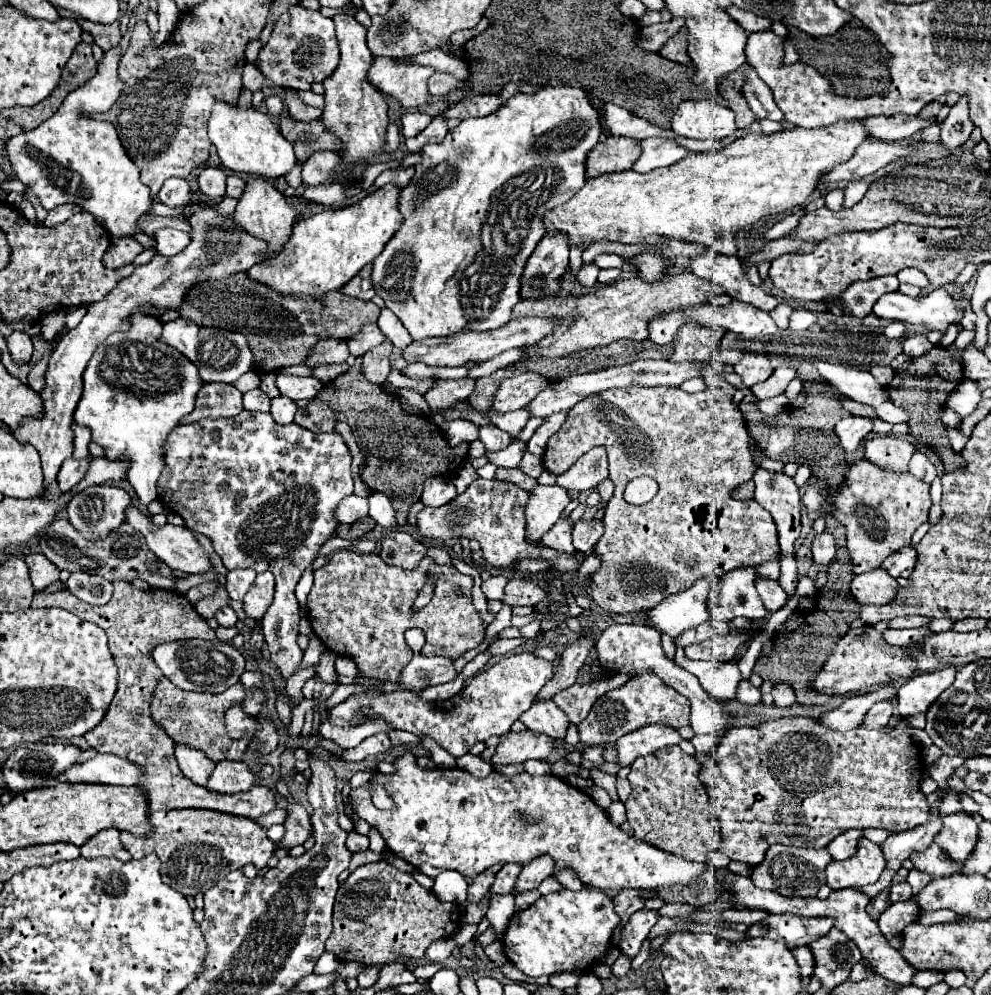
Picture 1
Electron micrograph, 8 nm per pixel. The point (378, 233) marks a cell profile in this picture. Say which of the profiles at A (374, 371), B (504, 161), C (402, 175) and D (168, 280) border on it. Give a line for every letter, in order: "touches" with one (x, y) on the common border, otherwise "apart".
A: apart
B: touches (396, 230)
C: touches (386, 184)
D: touches (255, 264)

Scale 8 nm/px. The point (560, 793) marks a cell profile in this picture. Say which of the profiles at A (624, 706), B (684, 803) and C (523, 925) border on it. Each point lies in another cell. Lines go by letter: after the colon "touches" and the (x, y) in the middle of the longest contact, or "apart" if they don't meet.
A: apart
B: touches (667, 851)
C: touches (594, 887)

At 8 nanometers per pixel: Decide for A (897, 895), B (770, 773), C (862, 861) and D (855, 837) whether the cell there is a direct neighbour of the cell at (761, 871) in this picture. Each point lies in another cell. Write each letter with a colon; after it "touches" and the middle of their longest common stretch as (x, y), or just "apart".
A: apart
B: touches (787, 845)
C: touches (825, 871)
D: touches (829, 853)

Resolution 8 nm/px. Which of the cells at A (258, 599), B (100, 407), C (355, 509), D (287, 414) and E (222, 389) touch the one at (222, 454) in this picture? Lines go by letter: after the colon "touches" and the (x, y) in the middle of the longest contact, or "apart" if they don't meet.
A: touches (274, 589)
B: touches (164, 459)
C: touches (337, 507)
D: touches (278, 422)
E: touches (212, 418)

